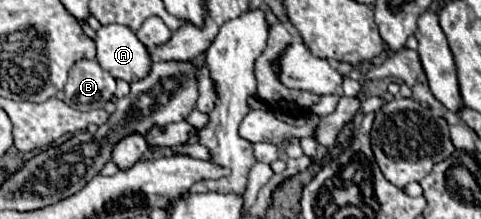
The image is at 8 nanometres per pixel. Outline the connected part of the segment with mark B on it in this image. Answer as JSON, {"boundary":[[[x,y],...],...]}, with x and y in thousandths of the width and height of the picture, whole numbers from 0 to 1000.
{"boundary":[[[166,274],[141,329],[133,466],[166,511],[216,493],[241,420],[241,365],[200,274]]]}

